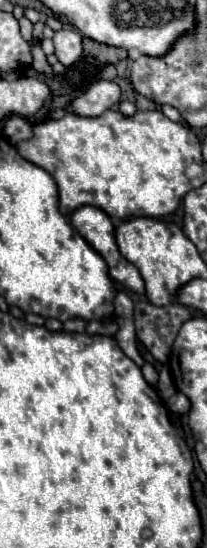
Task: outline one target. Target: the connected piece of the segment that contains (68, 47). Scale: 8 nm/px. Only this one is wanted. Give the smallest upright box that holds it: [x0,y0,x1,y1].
[54,28,82,66]

